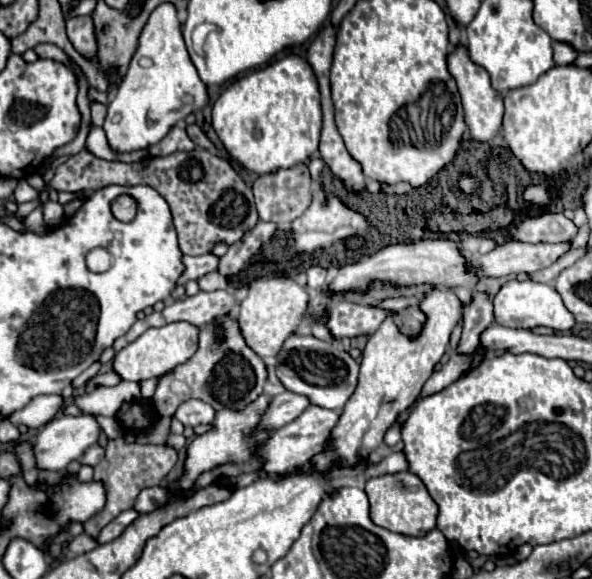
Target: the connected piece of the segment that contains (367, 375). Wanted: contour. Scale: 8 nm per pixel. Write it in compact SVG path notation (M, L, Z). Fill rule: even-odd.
M430 289L420 295L416 307L426 315L422 331L416 337L404 335L392 315L382 321L372 337L368 337L368 345L362 353L358 387L344 405L336 433L332 433L332 449L328 449L324 457L316 457L318 471L328 469L334 461L356 463L358 459L368 457L382 443L386 429L396 421L396 417L418 399L424 383L434 371L434 365L446 351L450 333L462 319L462 301L452 289Z

